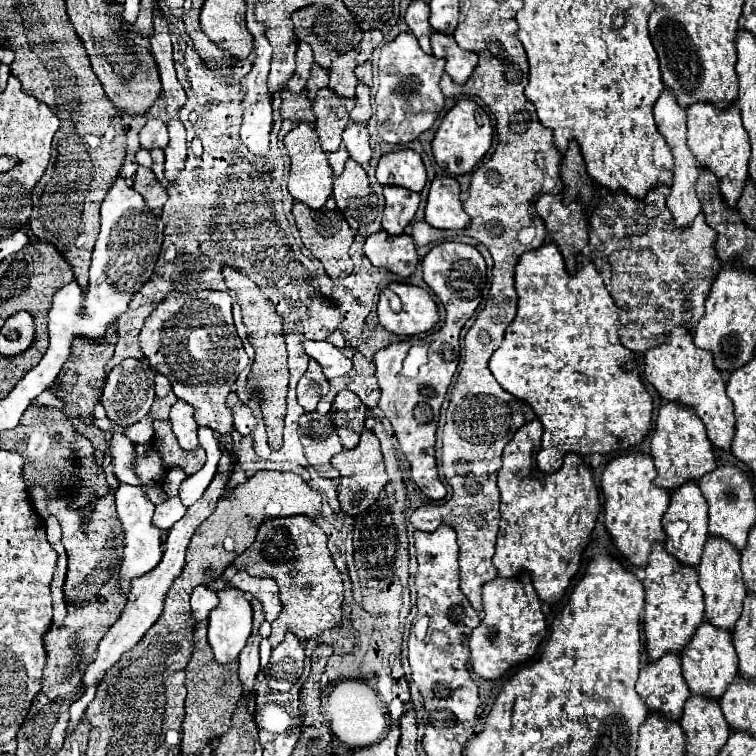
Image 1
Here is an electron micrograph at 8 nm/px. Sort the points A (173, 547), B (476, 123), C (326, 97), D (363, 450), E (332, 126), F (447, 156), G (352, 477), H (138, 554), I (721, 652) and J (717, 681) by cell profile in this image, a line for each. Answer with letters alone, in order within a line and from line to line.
A
B F
C E
D G
H
I J

